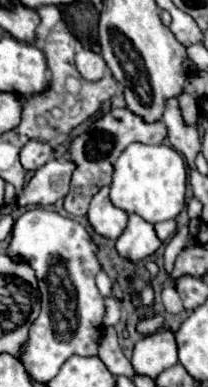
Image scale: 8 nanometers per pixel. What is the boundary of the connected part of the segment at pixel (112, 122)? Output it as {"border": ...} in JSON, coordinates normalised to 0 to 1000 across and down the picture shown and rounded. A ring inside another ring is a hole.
{"border":[[[543,279],[514,289],[495,305],[476,305],[409,346],[380,346],[332,393],[341,413],[370,424],[351,460],[341,460],[341,491],[313,506],[313,543],[361,558],[418,553],[418,532],[438,512],[495,486],[534,475],[543,460],[543,424],[582,403],[582,393],[630,372],[630,367],[697,367],[697,372],[784,372],[803,357],[803,326],[784,310],[745,315],[697,315],[678,300],[630,289],[620,279]]]}

